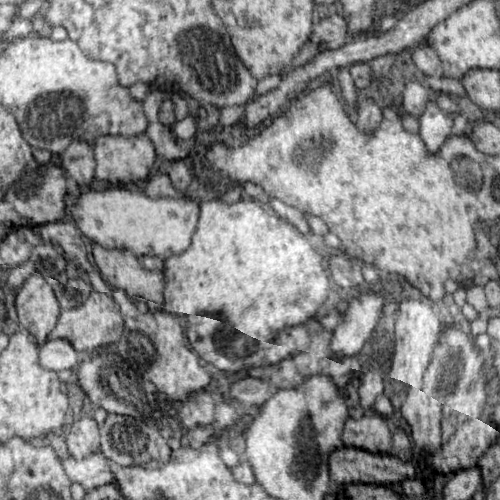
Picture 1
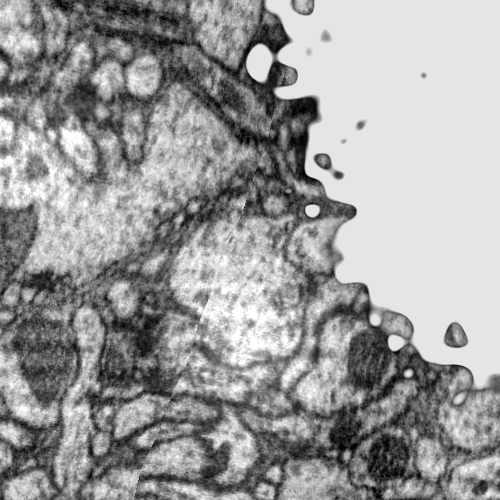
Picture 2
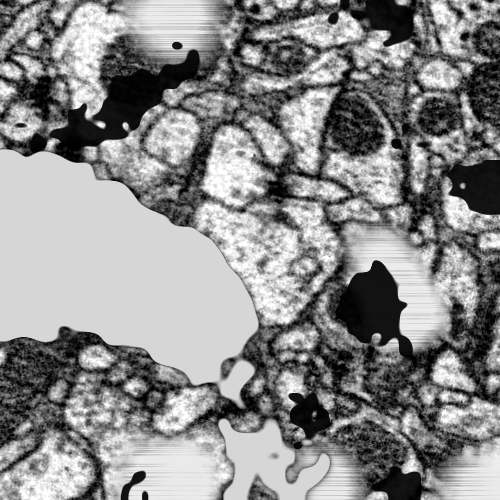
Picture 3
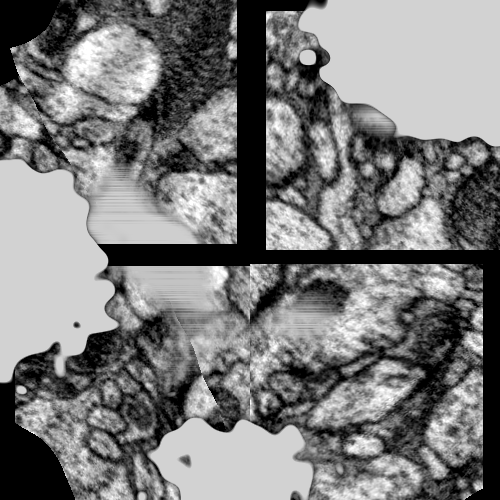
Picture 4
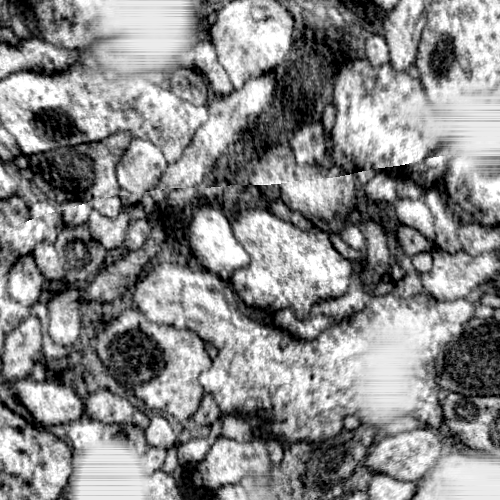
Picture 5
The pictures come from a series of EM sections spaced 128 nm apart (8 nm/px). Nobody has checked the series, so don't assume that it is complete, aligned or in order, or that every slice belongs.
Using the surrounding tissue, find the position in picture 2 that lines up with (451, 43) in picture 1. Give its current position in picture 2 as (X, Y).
(27, 25)

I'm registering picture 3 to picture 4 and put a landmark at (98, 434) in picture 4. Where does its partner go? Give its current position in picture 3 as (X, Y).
(279, 3)

